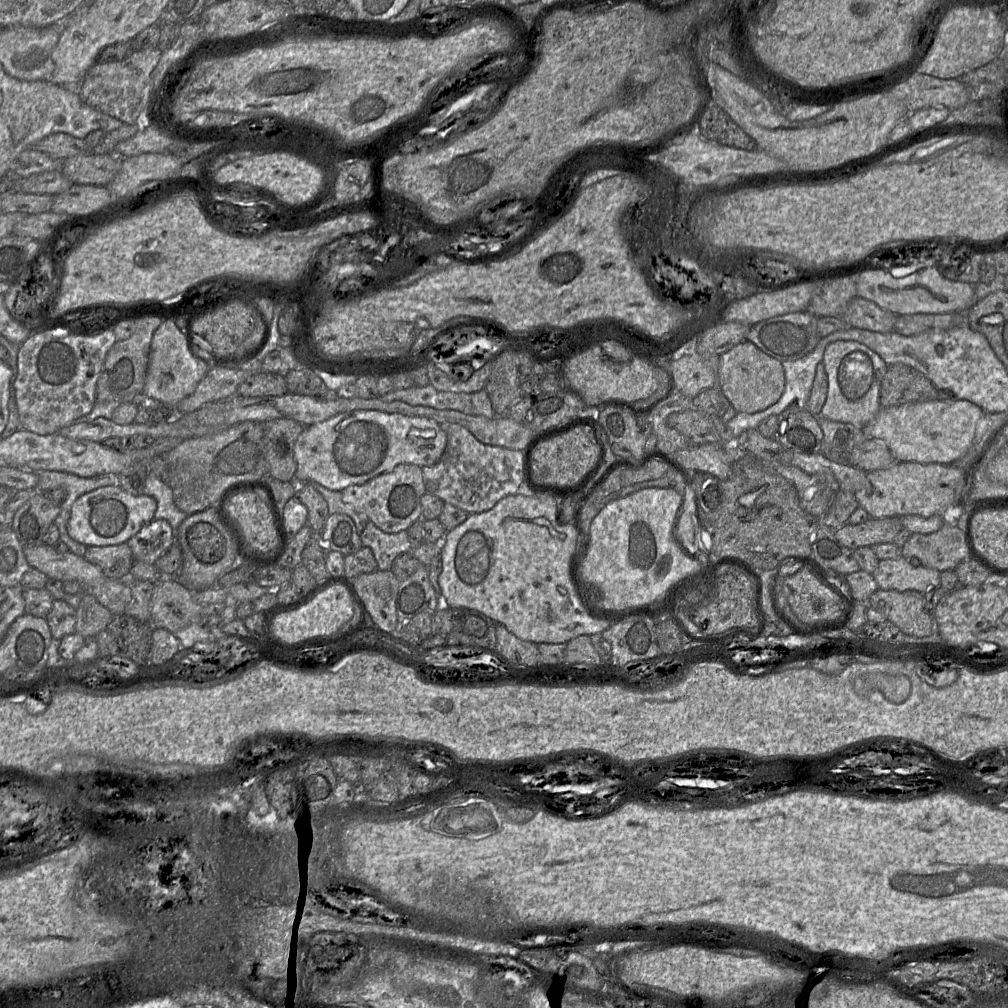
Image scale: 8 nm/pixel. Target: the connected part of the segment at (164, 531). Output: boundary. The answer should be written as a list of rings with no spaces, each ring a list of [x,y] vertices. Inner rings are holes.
[[[152,520],[126,543],[134,561],[154,564],[173,544],[173,529],[166,520]]]

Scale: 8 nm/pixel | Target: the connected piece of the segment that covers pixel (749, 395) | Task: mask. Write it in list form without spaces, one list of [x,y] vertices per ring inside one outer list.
[[[744,341],[719,356],[717,387],[736,412],[756,413],[775,404],[785,389],[782,363]]]

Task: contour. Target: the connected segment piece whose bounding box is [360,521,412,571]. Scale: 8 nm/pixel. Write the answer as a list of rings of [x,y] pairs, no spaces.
[[[368,521],[360,534],[360,539],[362,546],[372,550],[379,571],[390,570],[397,556],[412,552],[407,530],[398,533],[385,533],[373,522]]]

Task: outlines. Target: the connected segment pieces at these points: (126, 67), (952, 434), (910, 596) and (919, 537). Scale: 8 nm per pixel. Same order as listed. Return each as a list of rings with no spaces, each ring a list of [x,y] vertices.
[[[158,48],[132,51],[125,59],[116,62],[96,62],[78,86],[80,99],[88,106],[120,120],[123,124],[140,124],[153,92],[152,72],[162,51]]]
[[[930,400],[926,402],[905,404],[881,408],[875,419],[862,428],[866,437],[884,441],[897,462],[914,462],[920,464],[951,465],[963,457],[971,447],[977,424],[983,417],[984,411],[967,400]]]
[[[878,589],[868,599],[867,608],[884,613],[886,619],[896,625],[903,633],[921,638],[932,635],[932,620],[926,611],[923,593],[915,590],[896,591]]]
[[[947,512],[941,516],[944,524],[938,531],[930,534],[913,533],[901,549],[901,555],[904,558],[916,558],[922,566],[939,572],[954,570],[960,562],[968,561],[963,531],[953,523],[953,518]]]

